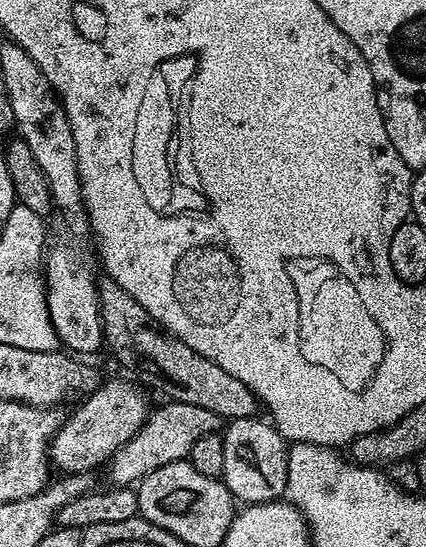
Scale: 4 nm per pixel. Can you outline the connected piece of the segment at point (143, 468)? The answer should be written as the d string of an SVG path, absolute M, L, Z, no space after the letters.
M166 401L163 404L163 407L158 407L155 411L153 408L147 414L146 421L136 433L136 437L132 437L132 441L128 441L110 458L108 470L113 486L130 487L164 465L189 460L192 445L196 445L200 437L208 437L219 430L219 417L209 409L173 401Z

